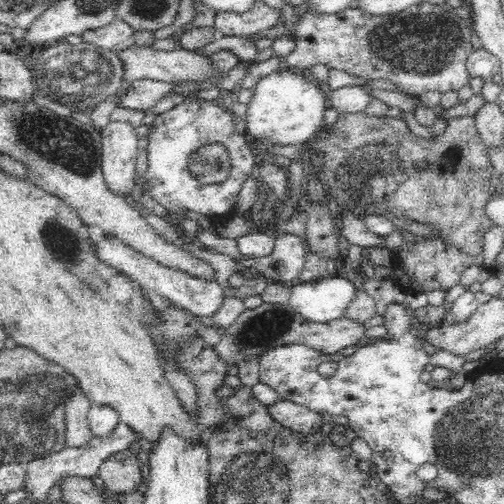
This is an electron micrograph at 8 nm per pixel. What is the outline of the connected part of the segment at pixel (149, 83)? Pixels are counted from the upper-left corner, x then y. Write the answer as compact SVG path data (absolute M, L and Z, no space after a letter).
M135 80L129 83L128 92L124 96L120 96L117 106L128 108L128 110L147 111L158 104L166 94L174 93L175 85L174 82L164 82L162 80Z

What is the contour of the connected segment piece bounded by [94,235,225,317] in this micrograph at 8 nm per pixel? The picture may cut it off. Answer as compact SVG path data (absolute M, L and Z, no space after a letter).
M105 235L104 238L94 243L98 259L106 264L117 268L121 273L126 274L146 292L161 295L171 301L172 304L194 313L196 316L213 316L224 303L224 287L214 279L200 279L186 272L162 267L155 260L146 259L145 256L127 248L125 244L119 243L117 239Z

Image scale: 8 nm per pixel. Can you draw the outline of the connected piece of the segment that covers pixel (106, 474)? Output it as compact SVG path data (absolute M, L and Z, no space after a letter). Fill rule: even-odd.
M130 450L112 453L102 462L97 473L112 492L126 494L142 483L142 470L138 455Z

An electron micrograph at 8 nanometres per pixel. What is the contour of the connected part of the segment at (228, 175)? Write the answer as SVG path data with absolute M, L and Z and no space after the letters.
M186 99L176 108L157 114L148 127L145 189L158 204L168 210L169 218L174 219L187 210L193 210L206 217L226 214L230 216L242 184L254 168L254 153L246 143L244 132L234 114L219 101Z

